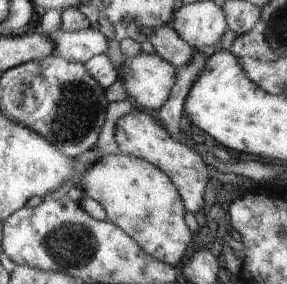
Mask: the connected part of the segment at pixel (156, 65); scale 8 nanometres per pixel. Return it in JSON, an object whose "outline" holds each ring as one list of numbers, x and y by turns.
{"outline":[[143,51,126,57,119,68,119,79,130,98,144,110,158,110,173,89,177,68,158,55,147,55]]}

